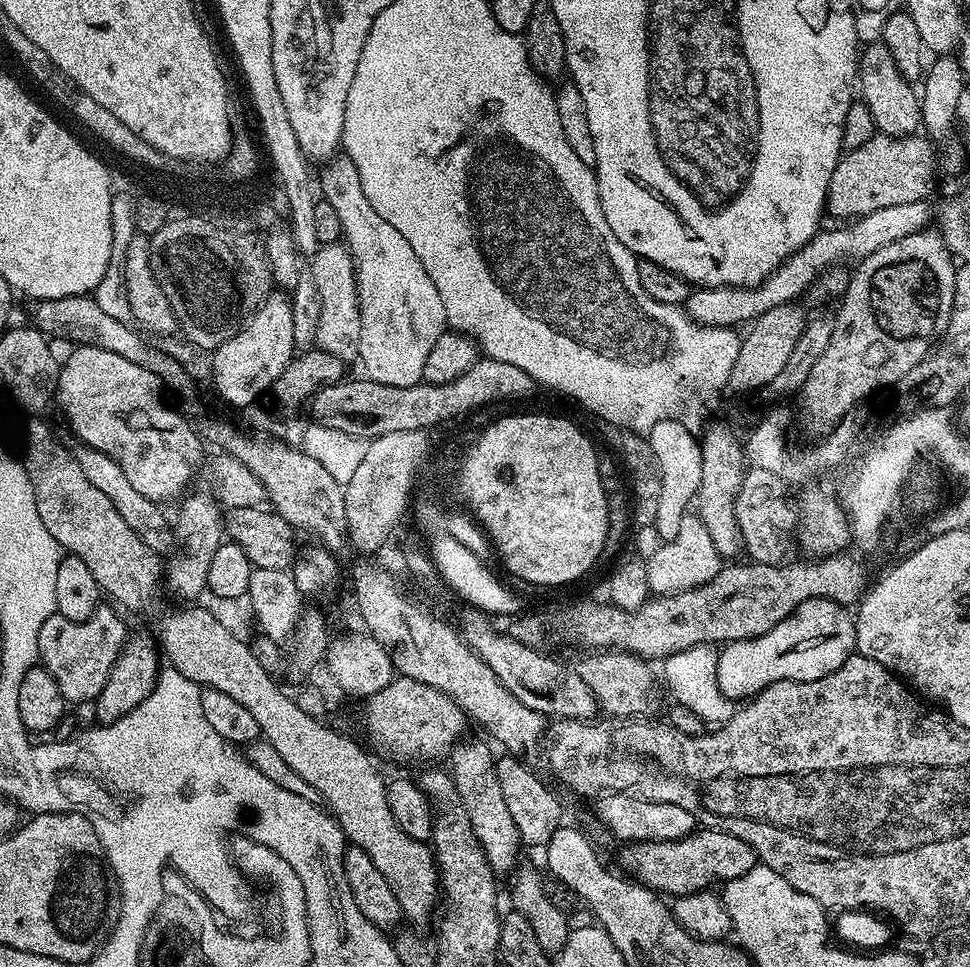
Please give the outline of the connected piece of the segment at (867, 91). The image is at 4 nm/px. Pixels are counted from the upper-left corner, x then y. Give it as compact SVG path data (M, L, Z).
M882 42L869 44L858 56L858 92L868 105L881 136L915 136L921 131L921 97L898 70L890 50Z

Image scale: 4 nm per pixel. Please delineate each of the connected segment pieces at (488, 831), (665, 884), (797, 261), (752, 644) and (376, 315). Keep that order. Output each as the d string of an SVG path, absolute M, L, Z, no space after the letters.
M461 741L453 748L448 759L448 768L452 780L458 790L461 804L466 810L467 818L470 820L471 829L474 830L475 837L478 838L483 852L490 862L493 872L503 876L504 873L511 873L519 863L518 852L522 849L522 841L518 834L518 828L511 817L510 810L507 809L506 798L503 797L502 786L498 783L498 774L495 766L495 755L492 756L491 750L482 742Z
M701 827L681 840L637 840L625 843L621 848L624 848L620 852L620 864L625 868L623 871L637 884L668 898L689 896L711 889L712 883L720 886L734 878L742 878L742 874L750 874L758 863L750 842L742 842L742 838L729 832L719 832L716 828Z
M924 200L899 203L874 210L868 216L855 219L850 228L832 228L817 232L816 237L806 246L802 246L786 262L778 266L760 284L753 288L702 288L689 291L682 305L690 319L707 328L732 328L736 324L751 325L760 315L783 304L798 301L808 287L815 285L829 270L843 265L844 261L859 262L870 254L898 242L898 238L910 238L910 234L923 232L929 227L928 208Z
M810 598L806 602L802 602L802 606L798 606L798 610L794 610L794 614L790 614L790 618L786 618L782 622L778 622L778 626L774 626L774 630L766 630L766 634L762 634L753 640L739 640L733 644L723 645L719 649L716 657L716 673L718 674L718 686L722 690L724 697L733 702L744 702L749 698L761 692L766 686L770 686L779 680L801 680L802 682L810 682L814 678L826 678L826 674L834 674L834 670L838 670L842 666L842 662L846 662L846 658L856 652L856 621L853 613L849 611L845 605L827 600L826 598Z
M336 158L325 168L328 169L318 176L318 183L323 199L328 200L338 216L342 240L352 256L356 274L362 322L358 360L364 363L363 375L382 386L409 388L424 380L426 357L448 328L442 298L434 282L430 282L430 274L418 262L418 254L414 254L410 242L370 206L354 162Z

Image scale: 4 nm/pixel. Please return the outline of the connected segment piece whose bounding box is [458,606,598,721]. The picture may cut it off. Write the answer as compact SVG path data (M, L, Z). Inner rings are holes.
M469 606L464 610L458 623L460 639L475 652L477 658L490 666L490 670L494 670L498 682L502 682L502 686L506 686L506 690L514 694L518 702L522 702L522 706L530 706L530 710L545 718L591 721L597 715L598 705L594 694L590 686L582 682L575 667L567 668L554 657L543 656L539 647L518 642L505 631L499 632L492 625L494 620L491 615Z

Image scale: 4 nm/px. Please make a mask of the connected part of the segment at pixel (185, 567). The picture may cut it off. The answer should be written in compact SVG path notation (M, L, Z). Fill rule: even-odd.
M205 490L187 496L179 501L180 509L177 510L176 520L174 516L174 523L171 525L176 557L169 564L167 561L162 580L166 588L168 584L169 590L176 592L180 602L196 602L199 601L196 599L200 595L205 595L208 586L206 574L210 568L210 561L214 558L214 550L218 550L218 546L226 536L225 513L211 491Z

